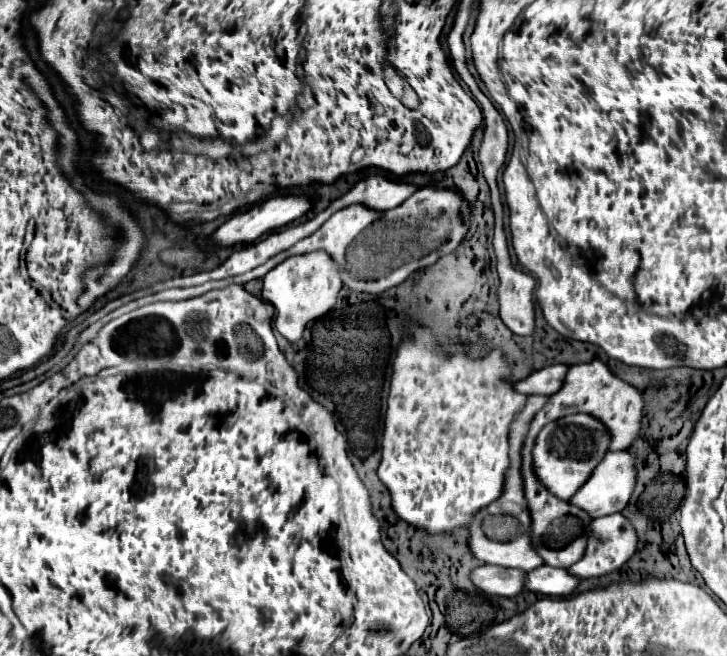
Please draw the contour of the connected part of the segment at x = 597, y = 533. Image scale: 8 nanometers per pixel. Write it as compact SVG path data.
M613 513L613 515L605 515L593 521L593 525L589 527L589 545L585 551L585 557L569 567L569 573L587 579L587 577L601 577L613 571L619 571L637 551L637 533L631 525L631 521L623 515L623 513Z

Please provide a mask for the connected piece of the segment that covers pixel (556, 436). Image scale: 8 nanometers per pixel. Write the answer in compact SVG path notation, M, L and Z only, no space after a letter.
M587 413L561 417L545 425L545 429L541 429L537 437L537 443L533 449L535 473L551 493L569 501L581 489L581 485L585 485L593 469L607 455L609 443L611 443L611 433L605 427L605 423L601 423L597 417L591 417Z

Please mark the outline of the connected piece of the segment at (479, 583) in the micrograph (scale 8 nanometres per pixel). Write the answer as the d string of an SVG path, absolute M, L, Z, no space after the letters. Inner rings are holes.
M483 565L471 573L475 587L489 595L515 597L525 589L527 573L521 569L507 569L497 565Z

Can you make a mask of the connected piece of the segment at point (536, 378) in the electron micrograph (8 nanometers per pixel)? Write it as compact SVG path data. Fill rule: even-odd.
M549 365L541 371L531 373L527 379L517 381L515 389L525 395L553 395L563 387L569 365Z

